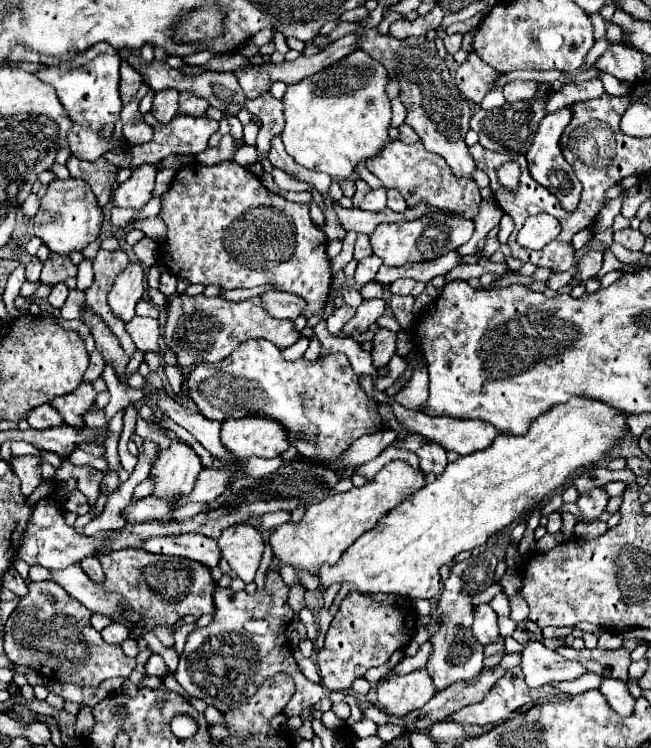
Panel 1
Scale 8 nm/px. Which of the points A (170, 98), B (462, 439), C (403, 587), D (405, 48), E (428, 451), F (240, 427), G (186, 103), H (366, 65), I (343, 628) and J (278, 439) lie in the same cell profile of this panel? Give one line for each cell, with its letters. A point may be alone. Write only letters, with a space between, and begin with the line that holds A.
A
B
C
D
E
F J
G
H
I

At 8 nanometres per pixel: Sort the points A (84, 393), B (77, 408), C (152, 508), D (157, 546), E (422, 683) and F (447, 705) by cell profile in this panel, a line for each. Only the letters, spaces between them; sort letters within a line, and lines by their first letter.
A B
C
D
E
F

